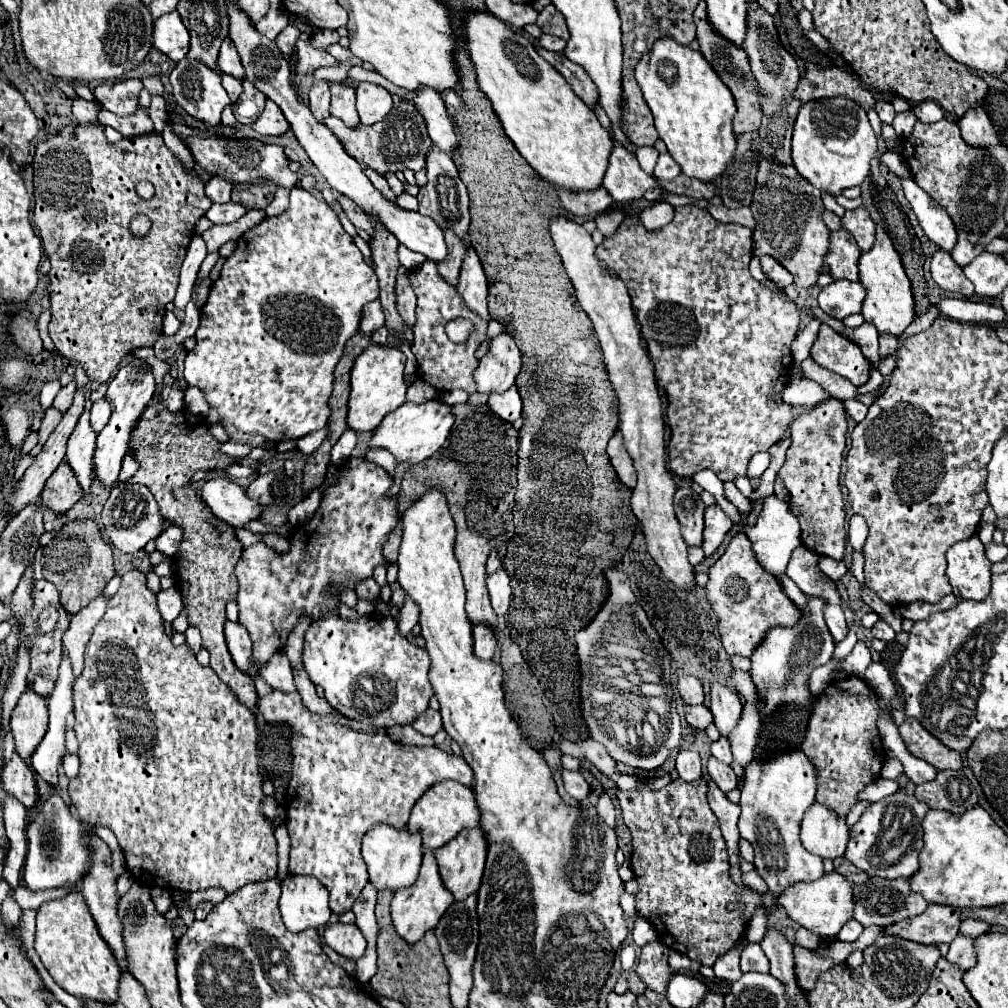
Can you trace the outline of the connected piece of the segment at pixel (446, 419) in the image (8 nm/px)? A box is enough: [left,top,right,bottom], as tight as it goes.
[368,398,454,464]

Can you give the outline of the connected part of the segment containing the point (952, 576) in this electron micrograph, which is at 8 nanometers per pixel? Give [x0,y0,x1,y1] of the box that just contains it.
[946,534,992,600]

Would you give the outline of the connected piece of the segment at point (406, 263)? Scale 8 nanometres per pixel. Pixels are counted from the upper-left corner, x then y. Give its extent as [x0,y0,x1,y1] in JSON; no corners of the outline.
[398,246,426,270]

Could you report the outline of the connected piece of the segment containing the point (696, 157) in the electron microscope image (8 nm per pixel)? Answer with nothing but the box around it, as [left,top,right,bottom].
[636,38,736,182]

